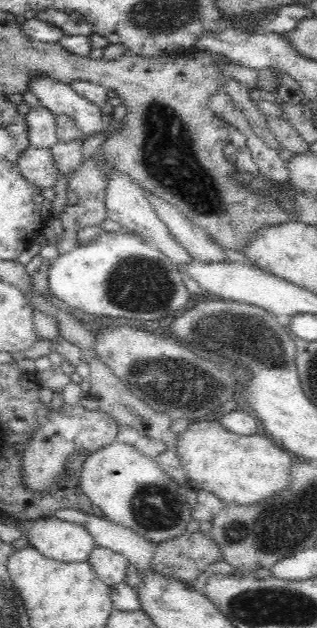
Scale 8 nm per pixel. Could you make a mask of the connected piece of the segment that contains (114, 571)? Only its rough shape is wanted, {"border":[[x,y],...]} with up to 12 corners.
{"border":[[97,546],[87,562],[112,588],[125,583],[124,555]]}

